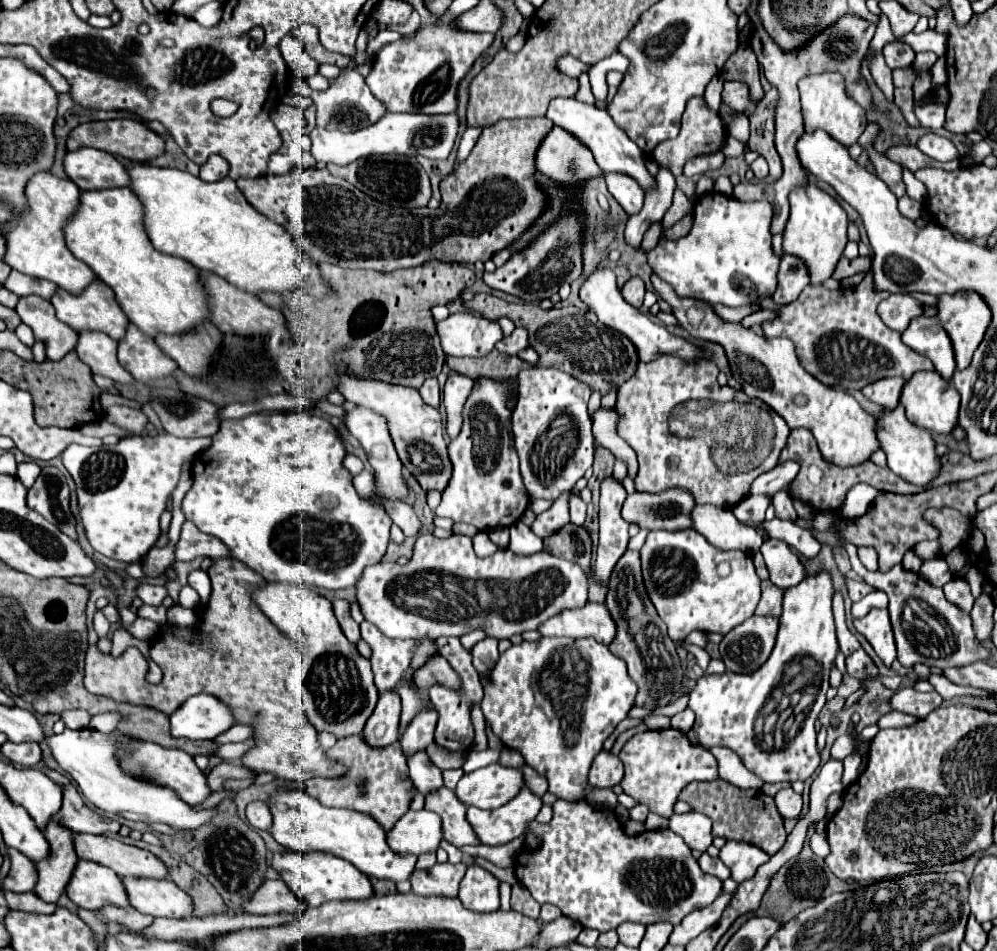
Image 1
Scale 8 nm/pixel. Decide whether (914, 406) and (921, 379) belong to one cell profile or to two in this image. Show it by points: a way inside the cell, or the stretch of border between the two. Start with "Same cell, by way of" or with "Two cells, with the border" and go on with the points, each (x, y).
Same cell, by way of (911, 391)

